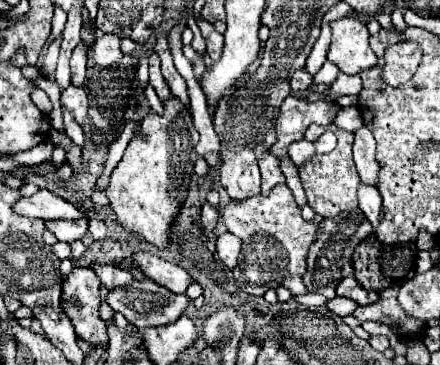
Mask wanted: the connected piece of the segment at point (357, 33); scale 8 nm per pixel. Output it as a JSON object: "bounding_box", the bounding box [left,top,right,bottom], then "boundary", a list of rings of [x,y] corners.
{"bounding_box":[327,16,379,74],"boundary":[[[347,16],[331,22],[331,46],[327,60],[345,74],[359,74],[377,64],[379,58],[369,46],[367,26],[359,18]]]}

